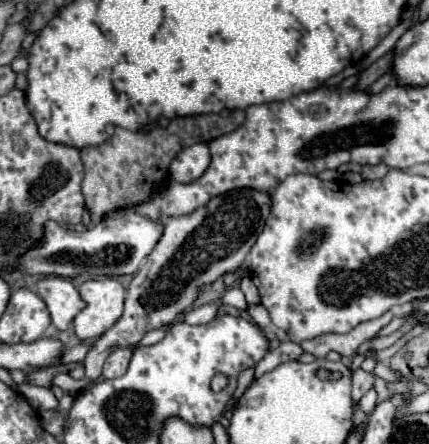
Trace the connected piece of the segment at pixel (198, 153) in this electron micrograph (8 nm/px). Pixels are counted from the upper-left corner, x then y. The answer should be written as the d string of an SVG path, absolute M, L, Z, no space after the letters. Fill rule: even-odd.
M204 143L182 149L170 165L170 177L180 183L190 183L198 179L210 165L210 151Z

